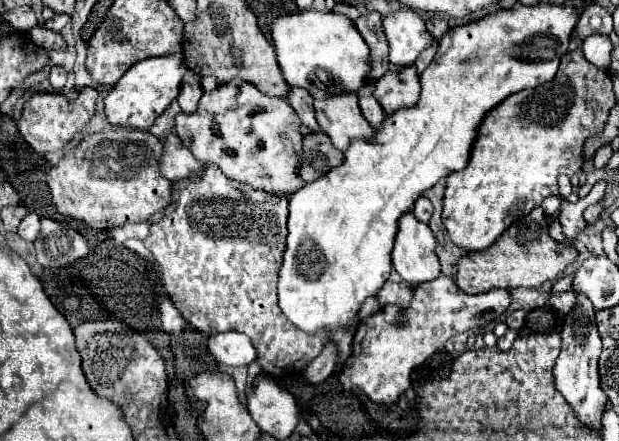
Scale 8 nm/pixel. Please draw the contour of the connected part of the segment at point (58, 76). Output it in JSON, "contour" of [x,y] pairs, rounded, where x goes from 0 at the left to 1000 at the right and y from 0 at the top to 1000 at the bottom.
{"contour":[[[86,150],[86,154],[82,154],[82,172],[79,172],[82,195],[86,195],[92,209],[99,209],[102,195],[105,195],[105,181],[108,181],[108,163],[105,163],[99,150]]]}

